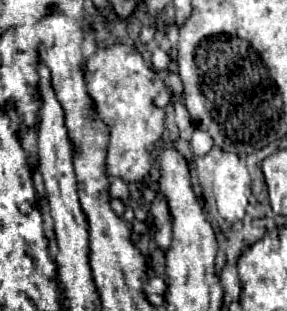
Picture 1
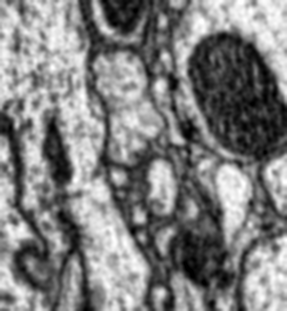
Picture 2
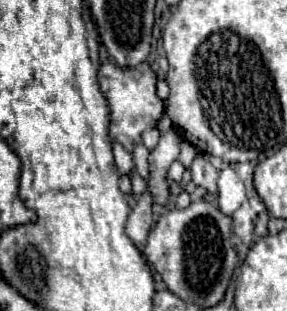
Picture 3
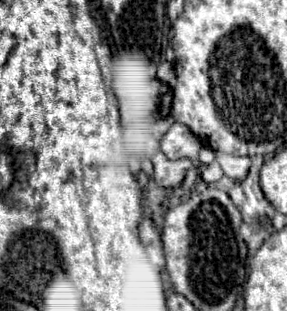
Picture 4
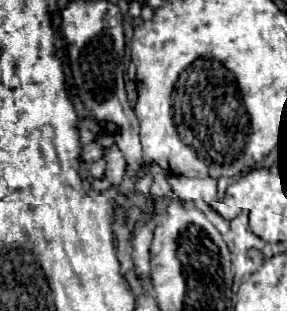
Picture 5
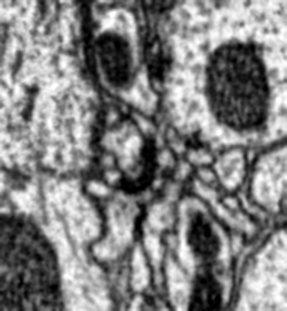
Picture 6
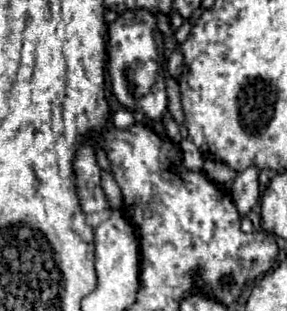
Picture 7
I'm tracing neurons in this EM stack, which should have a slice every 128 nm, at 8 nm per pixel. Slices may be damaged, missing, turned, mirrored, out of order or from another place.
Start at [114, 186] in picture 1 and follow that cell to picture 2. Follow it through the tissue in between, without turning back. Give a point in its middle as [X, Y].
[119, 176]

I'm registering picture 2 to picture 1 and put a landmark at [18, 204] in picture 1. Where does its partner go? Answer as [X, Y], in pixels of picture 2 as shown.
[14, 212]

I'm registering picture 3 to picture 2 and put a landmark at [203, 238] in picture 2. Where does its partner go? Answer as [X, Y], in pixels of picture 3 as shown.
[202, 238]

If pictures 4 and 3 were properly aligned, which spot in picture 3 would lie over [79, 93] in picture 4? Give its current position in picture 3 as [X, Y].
[65, 98]

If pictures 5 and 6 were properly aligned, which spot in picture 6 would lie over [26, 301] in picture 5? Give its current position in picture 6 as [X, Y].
[29, 278]

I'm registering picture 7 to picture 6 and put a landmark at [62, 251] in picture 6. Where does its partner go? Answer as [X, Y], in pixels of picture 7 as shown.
[70, 263]

